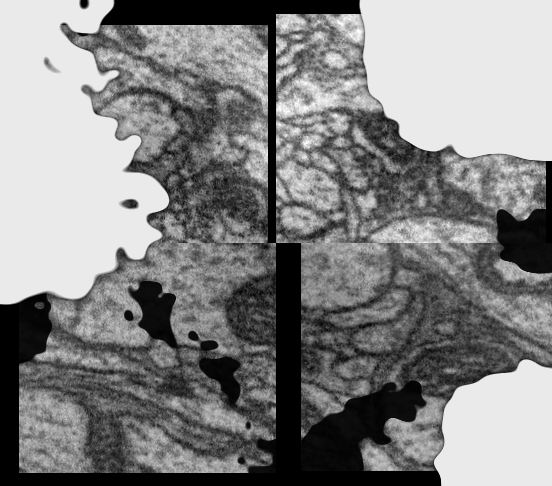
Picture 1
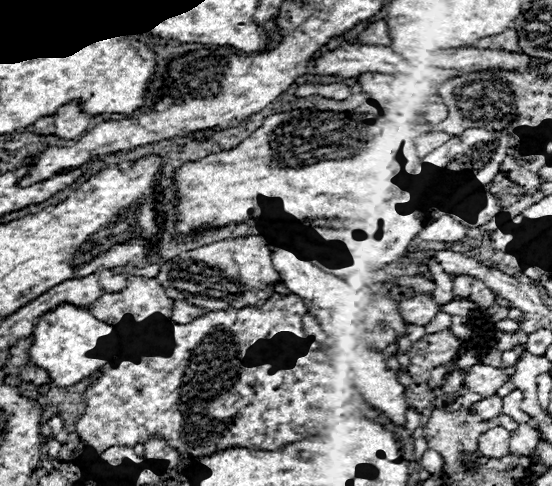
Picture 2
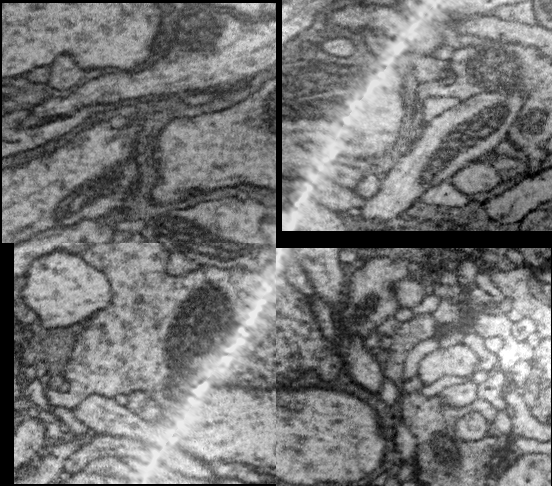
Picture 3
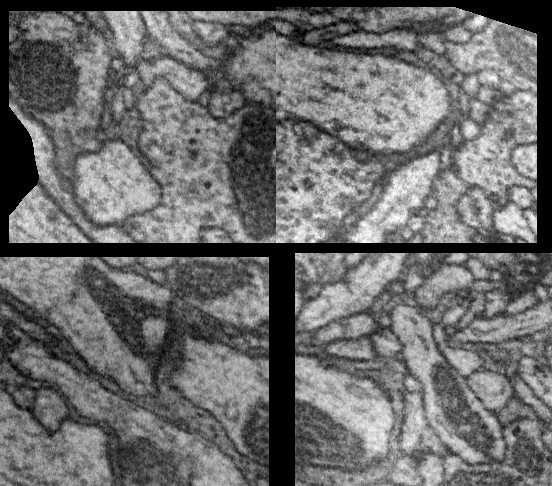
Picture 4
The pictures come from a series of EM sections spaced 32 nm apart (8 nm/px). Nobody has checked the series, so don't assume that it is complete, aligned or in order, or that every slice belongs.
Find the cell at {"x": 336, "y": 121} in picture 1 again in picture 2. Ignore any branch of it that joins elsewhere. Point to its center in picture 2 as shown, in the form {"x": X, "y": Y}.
{"x": 420, "y": 311}

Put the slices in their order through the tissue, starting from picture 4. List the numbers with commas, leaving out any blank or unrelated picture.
4, 2, 3, 1

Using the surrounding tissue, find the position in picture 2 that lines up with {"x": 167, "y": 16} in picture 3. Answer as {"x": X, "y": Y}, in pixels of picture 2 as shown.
{"x": 166, "y": 59}

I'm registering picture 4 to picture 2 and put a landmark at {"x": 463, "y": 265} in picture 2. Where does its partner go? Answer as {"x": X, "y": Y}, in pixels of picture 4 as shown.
{"x": 491, "y": 329}

